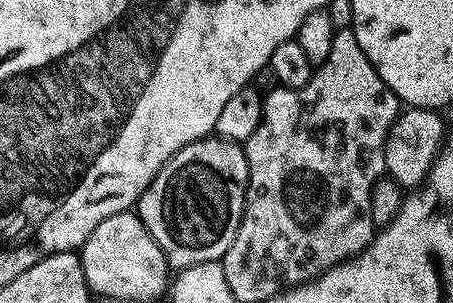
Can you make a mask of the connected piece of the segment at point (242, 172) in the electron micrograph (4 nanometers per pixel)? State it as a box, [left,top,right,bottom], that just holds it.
[135,136,250,268]

